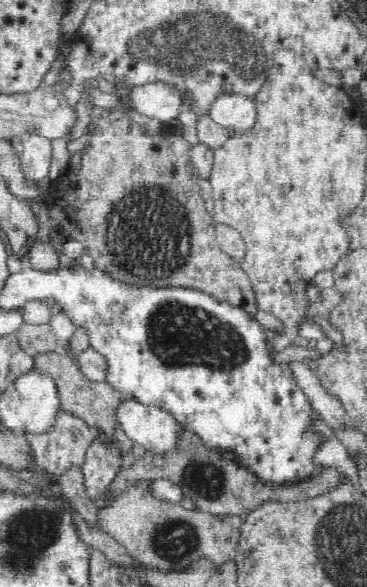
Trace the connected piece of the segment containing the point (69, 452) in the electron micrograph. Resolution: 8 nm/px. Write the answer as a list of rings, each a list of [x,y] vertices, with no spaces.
[[[61,410],[49,432],[25,436],[33,448],[35,463],[59,477],[72,464],[83,464],[85,451],[96,433],[80,418]]]

